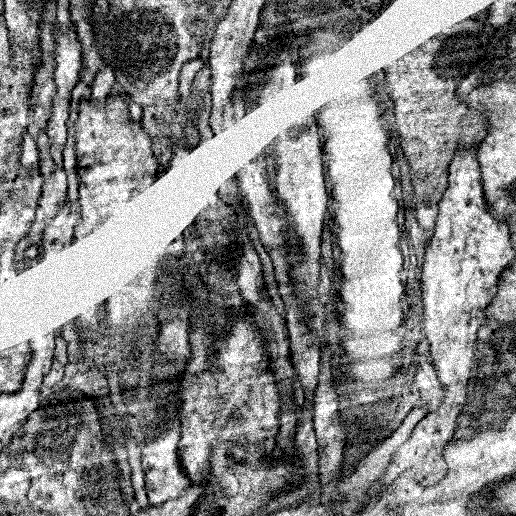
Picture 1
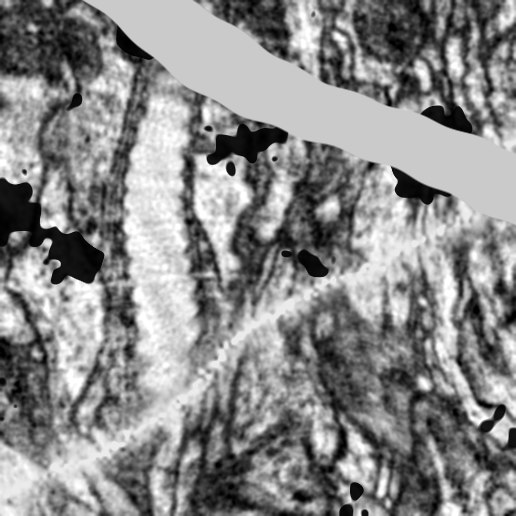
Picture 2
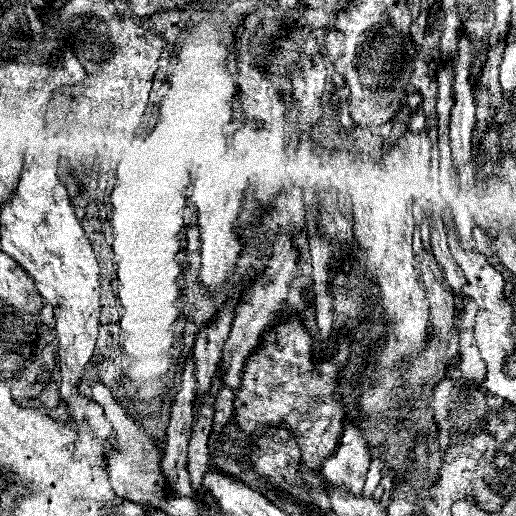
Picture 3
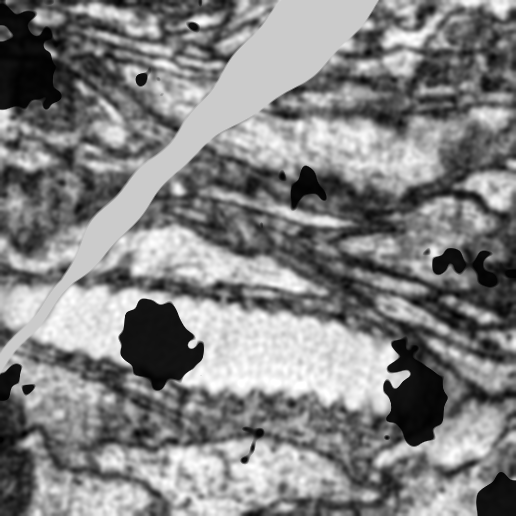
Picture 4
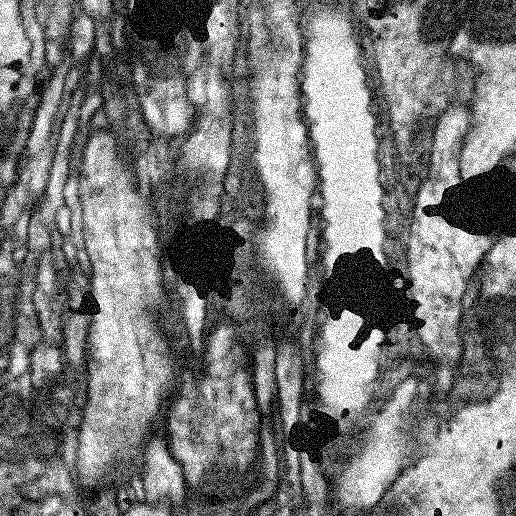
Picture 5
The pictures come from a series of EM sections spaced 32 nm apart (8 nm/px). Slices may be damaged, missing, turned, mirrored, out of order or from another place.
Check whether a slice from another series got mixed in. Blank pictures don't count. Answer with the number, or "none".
none

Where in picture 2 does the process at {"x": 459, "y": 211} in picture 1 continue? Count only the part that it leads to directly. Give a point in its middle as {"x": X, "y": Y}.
{"x": 61, "y": 290}

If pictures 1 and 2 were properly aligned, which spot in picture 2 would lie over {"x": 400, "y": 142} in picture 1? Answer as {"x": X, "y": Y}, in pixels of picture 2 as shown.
{"x": 116, "y": 160}

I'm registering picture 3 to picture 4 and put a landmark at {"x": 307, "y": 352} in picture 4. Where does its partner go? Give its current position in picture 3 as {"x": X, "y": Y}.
{"x": 147, "y": 295}

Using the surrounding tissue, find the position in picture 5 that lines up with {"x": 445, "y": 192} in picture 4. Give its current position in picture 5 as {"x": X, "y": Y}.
{"x": 165, "y": 422}

